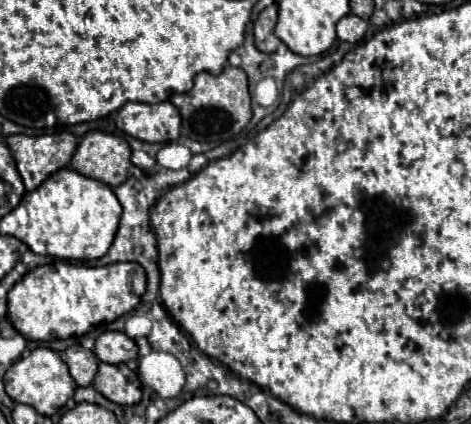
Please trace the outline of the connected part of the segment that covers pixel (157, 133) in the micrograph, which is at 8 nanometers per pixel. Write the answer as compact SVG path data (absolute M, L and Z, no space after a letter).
M127 102L115 120L117 128L143 142L171 142L179 138L181 116L171 102Z

